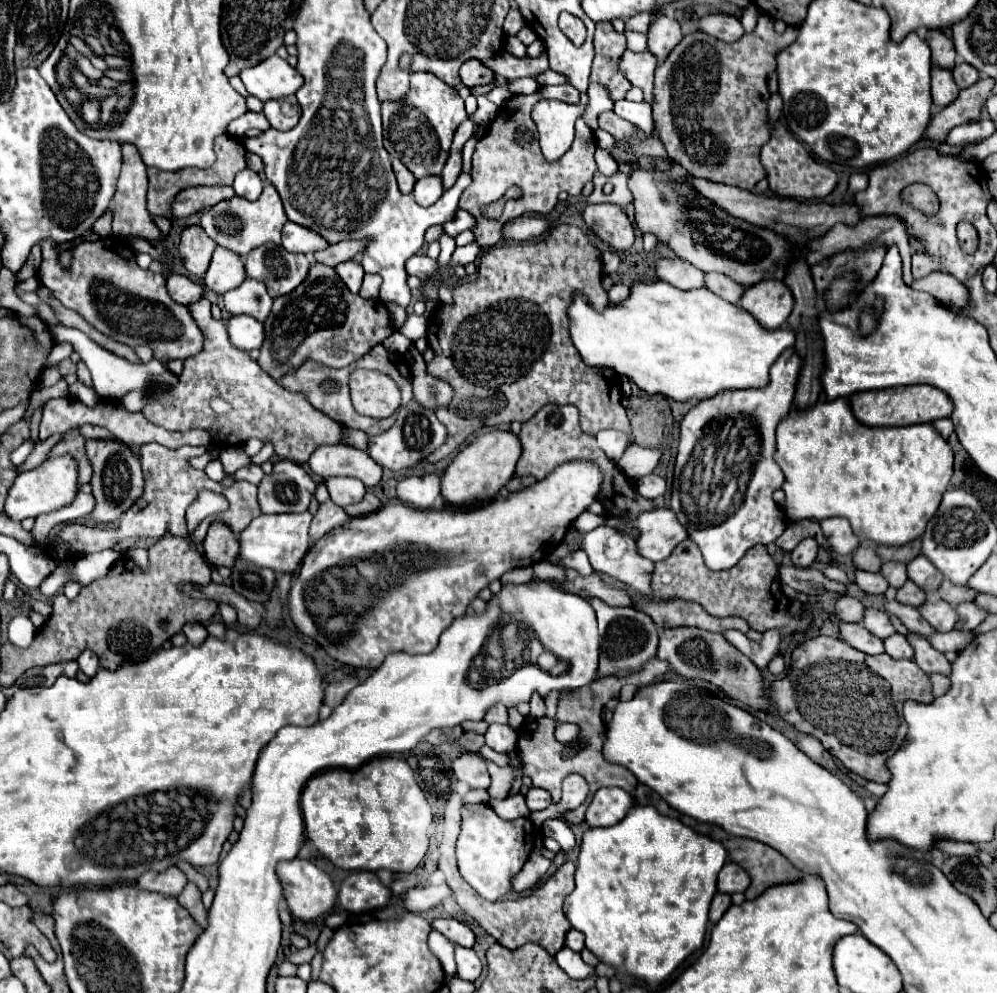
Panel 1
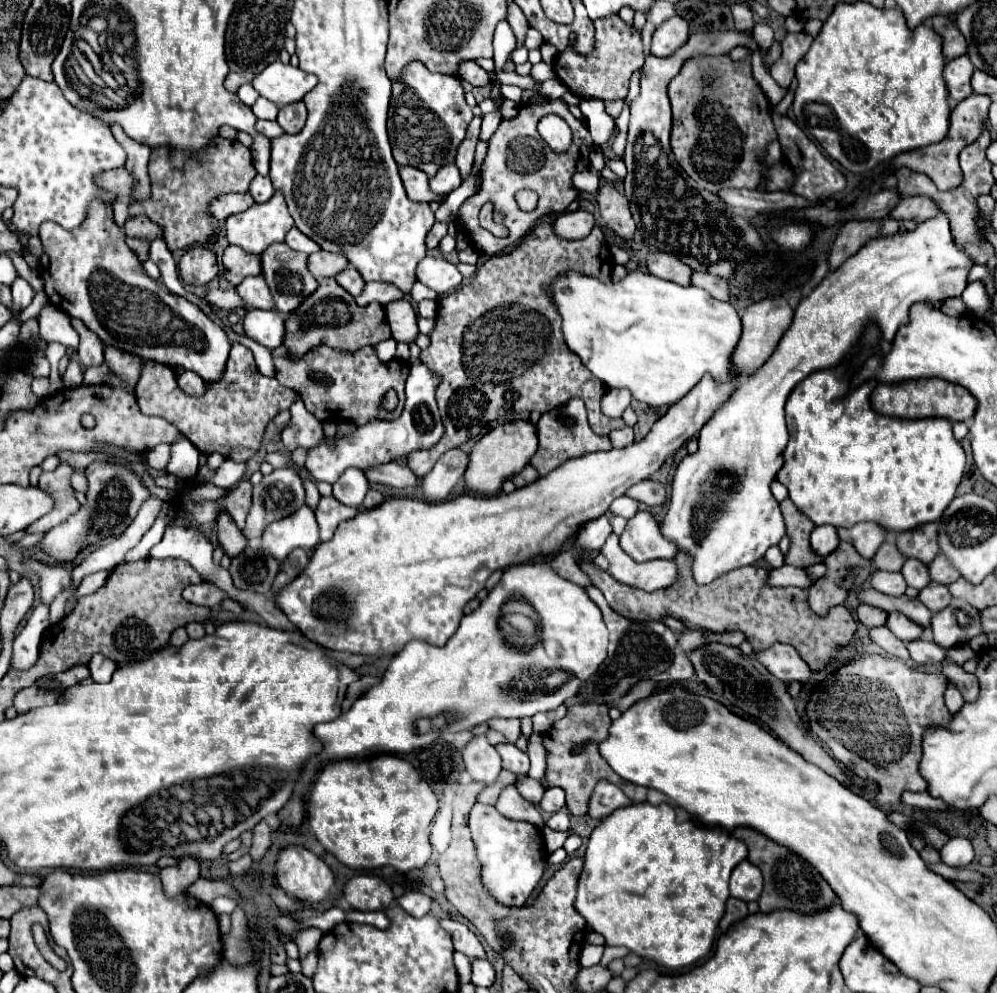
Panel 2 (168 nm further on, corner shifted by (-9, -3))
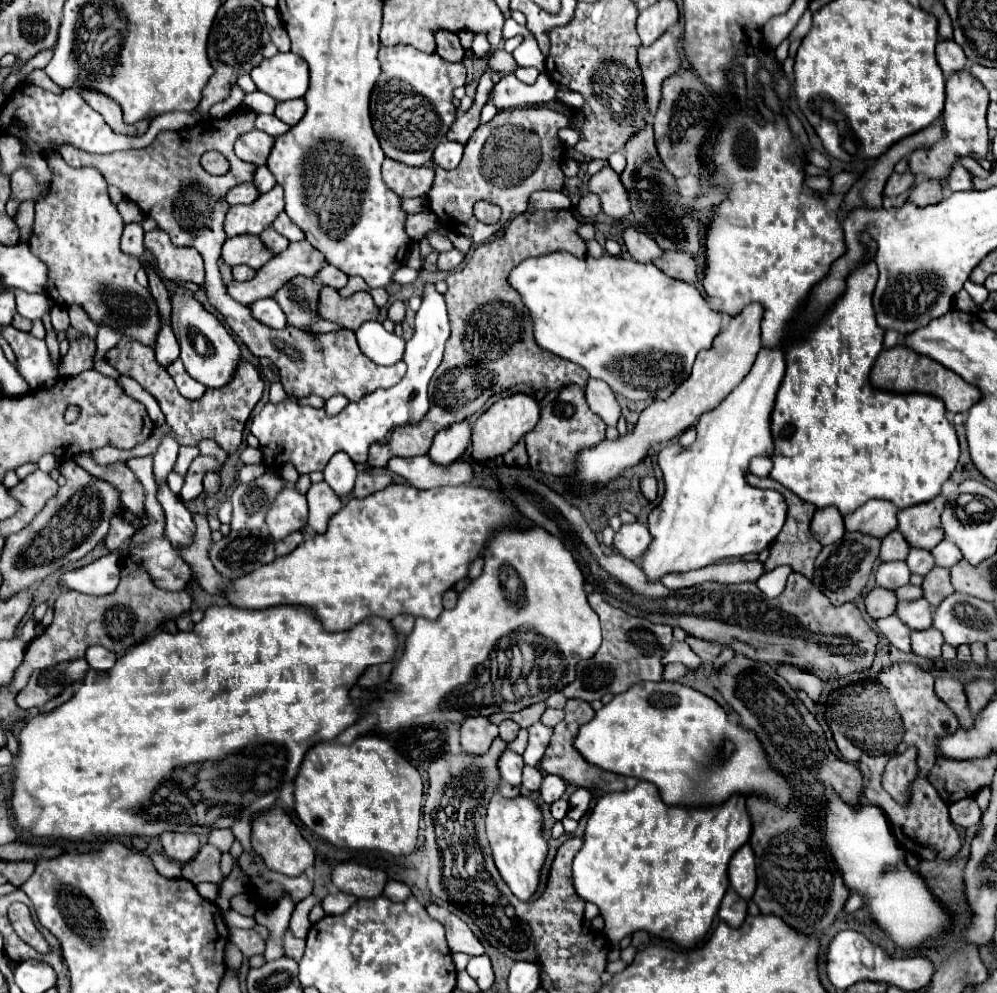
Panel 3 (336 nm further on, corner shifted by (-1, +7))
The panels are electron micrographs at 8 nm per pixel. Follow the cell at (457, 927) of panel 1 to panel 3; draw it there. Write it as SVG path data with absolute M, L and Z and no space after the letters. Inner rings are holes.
M427 904L425 908L427 908L427 912L435 920L439 920L445 926L445 930L447 930L447 942L449 942L451 952L465 952L469 956L481 956L485 952L481 940L453 912L449 912L447 908L437 906L437 904Z

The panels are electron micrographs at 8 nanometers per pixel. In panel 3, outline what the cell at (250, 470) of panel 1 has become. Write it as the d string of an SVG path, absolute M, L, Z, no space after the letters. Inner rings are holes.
M255 464L255 466L243 466L239 470L239 482L251 482L255 478L259 478L265 472L263 464Z

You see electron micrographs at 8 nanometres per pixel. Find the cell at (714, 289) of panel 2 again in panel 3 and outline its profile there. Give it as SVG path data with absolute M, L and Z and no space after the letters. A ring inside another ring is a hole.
M665 250L659 258L653 260L653 264L665 272L667 276L687 282L687 284L695 284L697 280L697 266L693 256L689 256L687 252L677 252L677 250Z

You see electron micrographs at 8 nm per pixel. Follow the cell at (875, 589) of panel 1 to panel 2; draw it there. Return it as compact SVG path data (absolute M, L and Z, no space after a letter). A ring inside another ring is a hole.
M873 572L871 576L871 588L879 590L881 594L889 596L901 596L907 588L903 576L899 572Z

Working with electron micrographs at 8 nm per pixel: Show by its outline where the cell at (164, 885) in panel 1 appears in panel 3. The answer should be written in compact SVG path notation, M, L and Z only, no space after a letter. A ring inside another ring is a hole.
M163 832L161 836L161 844L165 848L165 854L179 862L185 864L189 860L193 860L193 856L197 854L201 842L197 834L183 834L183 832Z

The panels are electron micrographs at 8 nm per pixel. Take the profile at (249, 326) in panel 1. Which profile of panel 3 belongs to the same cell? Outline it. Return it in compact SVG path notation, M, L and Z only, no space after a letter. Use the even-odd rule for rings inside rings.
M273 298L271 300L259 300L259 302L251 304L251 312L257 320L261 320L263 324L267 324L271 328L285 328L287 326L285 314Z

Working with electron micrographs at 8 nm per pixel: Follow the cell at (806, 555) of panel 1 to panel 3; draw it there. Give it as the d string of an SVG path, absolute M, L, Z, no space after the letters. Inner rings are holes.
M835 506L817 510L815 516L813 516L813 520L811 520L811 532L813 532L813 536L823 546L841 540L843 534L845 534L845 524L843 524L841 512Z

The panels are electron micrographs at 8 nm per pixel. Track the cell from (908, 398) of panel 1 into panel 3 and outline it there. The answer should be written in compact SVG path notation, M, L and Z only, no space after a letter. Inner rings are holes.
M897 344L893 348L881 350L881 354L877 356L873 370L871 370L871 382L873 382L873 386L877 386L881 390L889 390L889 392L911 392L911 390L915 392L917 390L917 392L927 392L927 394L939 396L945 402L945 408L953 414L967 412L975 402L981 400L981 392L977 386L965 382L961 376L957 376L953 370L947 370L939 362L913 352L905 344Z

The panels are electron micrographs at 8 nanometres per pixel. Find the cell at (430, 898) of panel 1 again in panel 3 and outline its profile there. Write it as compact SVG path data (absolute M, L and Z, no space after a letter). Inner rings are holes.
M395 880L387 882L387 888L383 890L383 896L391 898L393 902L403 902L403 900L407 900L407 896L409 896L409 894L411 894L409 886L407 886L407 884L403 884L403 882L395 882Z

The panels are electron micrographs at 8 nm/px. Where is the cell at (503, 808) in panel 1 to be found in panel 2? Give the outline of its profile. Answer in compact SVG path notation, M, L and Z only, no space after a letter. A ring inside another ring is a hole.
M525 778L523 782L517 782L517 790L519 790L519 794L521 794L527 802L531 802L533 806L537 806L537 804L541 802L543 792L545 792L543 784L537 782L537 780L531 780L531 778Z

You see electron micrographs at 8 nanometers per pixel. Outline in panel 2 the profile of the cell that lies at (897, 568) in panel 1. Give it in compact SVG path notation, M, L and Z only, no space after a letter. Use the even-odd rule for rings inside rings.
M905 560L903 568L901 568L901 574L903 574L907 586L917 588L917 590L925 588L929 584L929 580L931 580L929 574L927 574L927 566L923 562L919 562L919 560Z

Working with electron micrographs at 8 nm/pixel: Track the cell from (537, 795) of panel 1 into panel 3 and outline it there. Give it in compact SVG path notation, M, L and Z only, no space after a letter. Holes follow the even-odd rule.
M547 774L543 778L543 784L541 784L541 798L547 802L547 804L553 804L555 800L559 800L567 790L567 784L563 778L559 776L553 776L553 774Z

